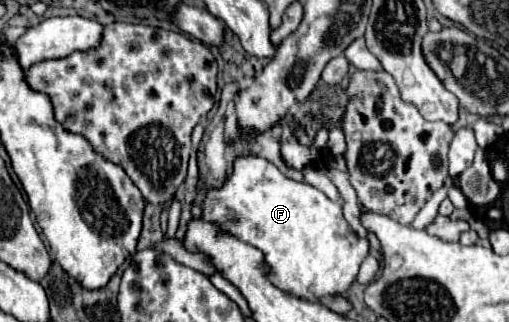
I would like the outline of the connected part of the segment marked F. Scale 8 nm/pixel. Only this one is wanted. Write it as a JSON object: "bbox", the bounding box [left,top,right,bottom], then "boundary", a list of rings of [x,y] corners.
{"bbox":[202,156,368,302],"boundary":[[[240,156],[234,162],[232,176],[218,190],[210,190],[204,196],[202,218],[216,222],[222,230],[232,232],[238,240],[256,246],[264,252],[266,262],[272,268],[270,280],[284,292],[308,302],[318,302],[326,296],[342,296],[356,280],[358,268],[368,256],[368,240],[360,238],[342,216],[342,206],[326,198],[306,182],[294,182],[260,156]]]}

